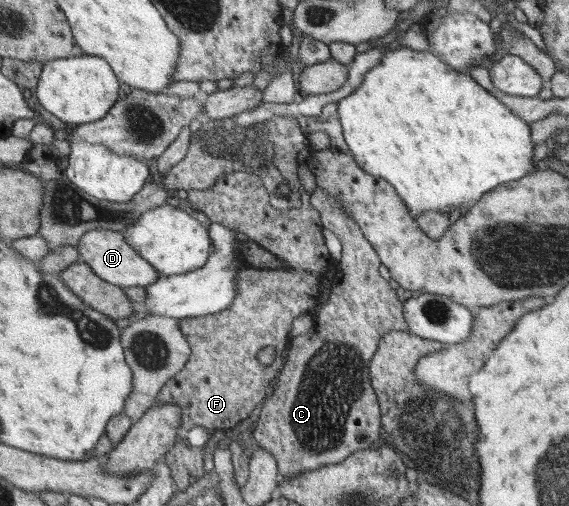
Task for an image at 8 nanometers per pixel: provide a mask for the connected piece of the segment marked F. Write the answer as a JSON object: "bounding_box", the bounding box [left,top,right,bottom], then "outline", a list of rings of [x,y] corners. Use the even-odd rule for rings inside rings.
{"bounding_box":[155,116,336,438],"outline":[[[274,116],[271,120],[253,125],[255,136],[262,136],[263,141],[255,144],[255,140],[248,139],[243,143],[244,162],[239,169],[244,169],[248,162],[252,167],[257,165],[257,158],[264,163],[260,150],[273,149],[270,155],[273,153],[273,165],[282,174],[279,180],[289,182],[297,190],[294,197],[297,200],[301,198],[301,207],[285,210],[274,208],[273,194],[269,194],[263,185],[265,180],[248,168],[245,173],[236,171],[225,174],[213,190],[201,190],[201,194],[193,194],[193,198],[205,206],[204,210],[200,210],[203,216],[209,216],[210,220],[223,223],[233,231],[247,234],[287,265],[284,268],[261,269],[249,266],[236,278],[238,296],[233,299],[231,307],[204,317],[180,319],[182,333],[192,353],[185,366],[163,385],[155,402],[155,405],[180,406],[180,438],[185,437],[193,427],[225,431],[229,426],[231,429],[239,420],[247,418],[251,410],[257,410],[261,402],[265,402],[269,396],[269,383],[278,376],[284,364],[280,354],[293,338],[293,326],[297,326],[297,318],[301,318],[301,314],[311,314],[313,307],[322,305],[327,296],[327,290],[321,290],[322,274],[329,269],[336,269],[336,263],[324,241],[323,230],[326,228],[320,210],[310,204],[310,195],[303,189],[297,175],[300,166],[297,156],[300,150],[309,146],[309,140],[297,119],[293,116]],[[265,346],[276,348],[277,355],[271,365],[261,368],[257,362],[257,352]]]}

